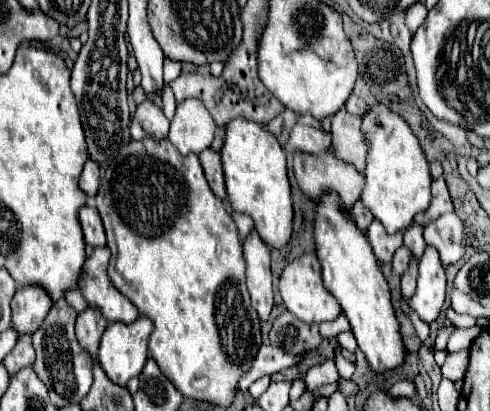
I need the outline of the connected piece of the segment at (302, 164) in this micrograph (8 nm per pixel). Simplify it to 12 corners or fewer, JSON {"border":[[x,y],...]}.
{"border":[[293,152],[299,188],[313,200],[325,190],[343,208],[361,196],[363,174],[333,154]]}

